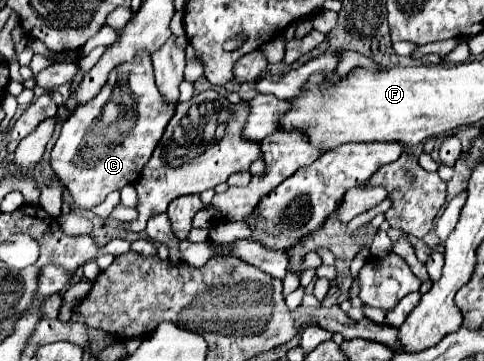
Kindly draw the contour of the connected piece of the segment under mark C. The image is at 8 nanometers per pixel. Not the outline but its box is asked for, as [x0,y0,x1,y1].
[51,51,175,209]

